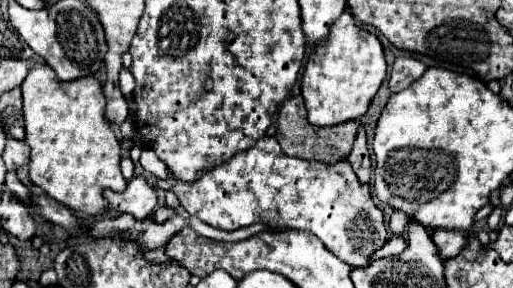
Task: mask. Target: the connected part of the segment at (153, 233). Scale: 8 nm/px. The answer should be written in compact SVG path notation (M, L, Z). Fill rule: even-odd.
M175 216L167 222L155 222L151 220L151 224L145 228L145 232L141 234L139 238L139 244L145 248L145 250L155 250L155 248L163 248L171 236L183 228L187 222L181 218L181 216Z

